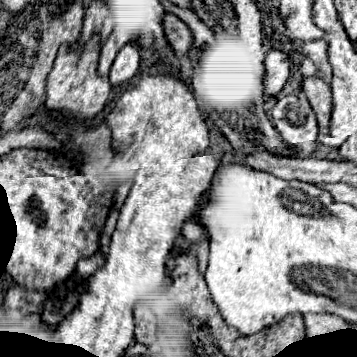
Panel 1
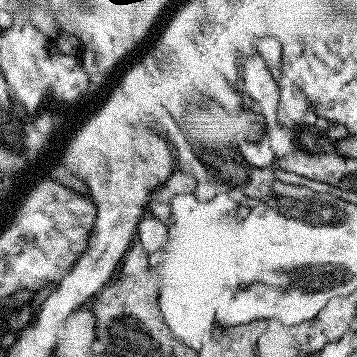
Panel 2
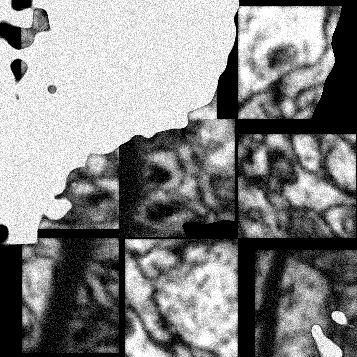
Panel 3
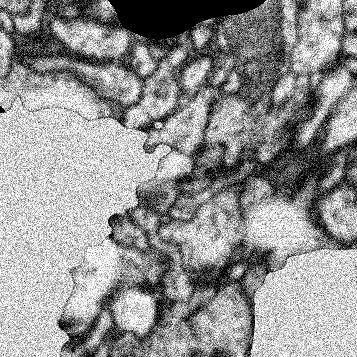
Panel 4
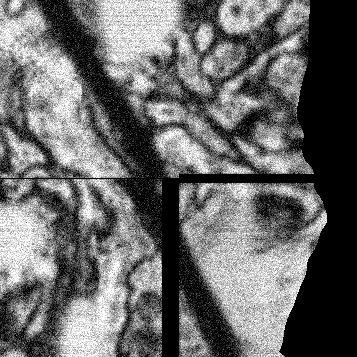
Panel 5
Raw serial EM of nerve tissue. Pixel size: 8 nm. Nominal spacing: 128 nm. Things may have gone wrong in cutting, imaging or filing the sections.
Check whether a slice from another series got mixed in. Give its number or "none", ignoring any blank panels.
none

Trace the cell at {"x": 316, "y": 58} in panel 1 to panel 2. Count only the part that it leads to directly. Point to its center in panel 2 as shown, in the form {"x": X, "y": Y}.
{"x": 270, "y": 51}

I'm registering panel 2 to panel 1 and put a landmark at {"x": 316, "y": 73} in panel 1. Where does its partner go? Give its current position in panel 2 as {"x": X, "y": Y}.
{"x": 262, "y": 76}

